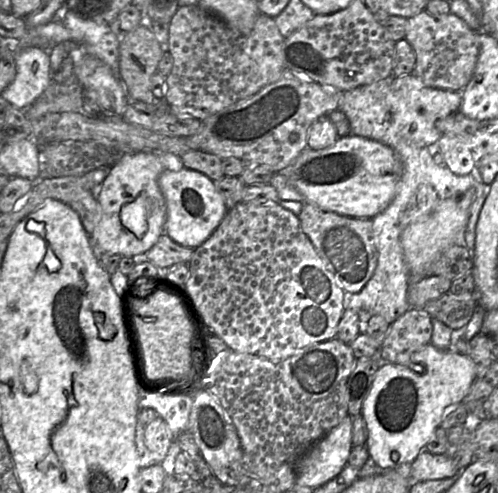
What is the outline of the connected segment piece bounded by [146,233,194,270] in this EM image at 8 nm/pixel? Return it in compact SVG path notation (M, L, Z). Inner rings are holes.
M164 233L146 255L148 262L161 270L167 270L177 264L188 264L193 251L193 249L177 244Z

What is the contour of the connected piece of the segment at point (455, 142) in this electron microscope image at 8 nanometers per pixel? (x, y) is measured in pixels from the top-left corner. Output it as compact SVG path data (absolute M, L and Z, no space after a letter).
M443 135L438 141L447 168L456 175L468 175L476 167L468 144L462 139Z

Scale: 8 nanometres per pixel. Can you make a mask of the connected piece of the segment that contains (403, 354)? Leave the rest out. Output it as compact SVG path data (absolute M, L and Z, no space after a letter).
M411 307L393 321L381 342L383 362L409 365L411 355L431 342L432 317L423 308Z

